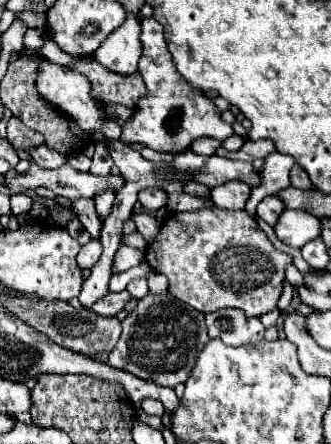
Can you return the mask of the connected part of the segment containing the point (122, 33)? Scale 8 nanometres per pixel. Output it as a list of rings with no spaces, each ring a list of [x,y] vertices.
[[[127,17],[125,23],[109,37],[109,41],[103,41],[97,53],[93,53],[93,59],[101,63],[105,69],[119,73],[119,75],[131,75],[137,71],[137,61],[141,57],[141,41],[139,41],[139,19],[133,21],[133,17]]]

